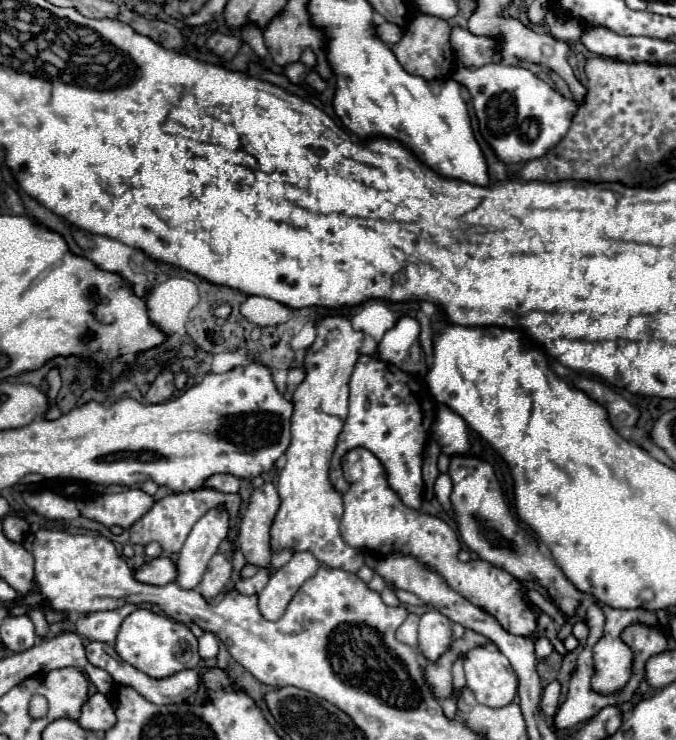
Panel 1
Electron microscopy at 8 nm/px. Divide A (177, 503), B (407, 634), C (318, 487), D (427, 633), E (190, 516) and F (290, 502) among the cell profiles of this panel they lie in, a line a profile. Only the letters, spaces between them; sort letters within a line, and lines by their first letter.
A E
B
C F
D

